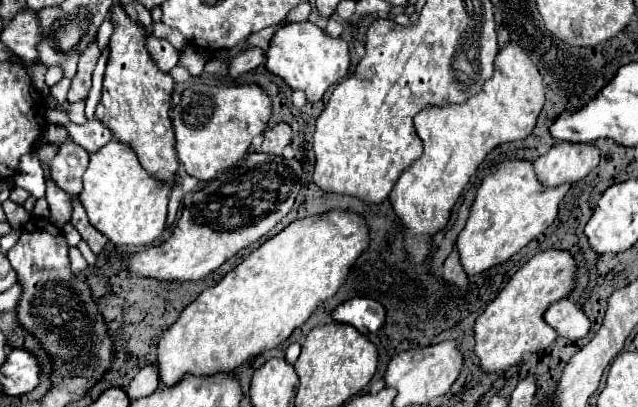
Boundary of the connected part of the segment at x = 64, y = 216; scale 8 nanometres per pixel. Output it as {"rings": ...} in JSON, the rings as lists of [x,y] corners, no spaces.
{"rings":[[[42,162],[42,168],[44,168],[44,176],[46,176],[46,200],[50,204],[50,222],[54,226],[60,226],[62,228],[64,224],[70,222],[70,216],[72,216],[72,200],[50,178],[50,166],[46,162]]]}

